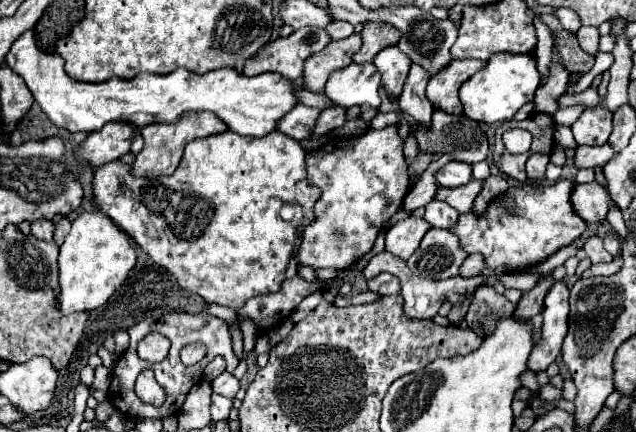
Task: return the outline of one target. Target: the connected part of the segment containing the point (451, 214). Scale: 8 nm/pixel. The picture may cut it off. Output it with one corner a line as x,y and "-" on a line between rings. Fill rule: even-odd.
432,200
428,206
426,206
426,214
424,218
436,226
436,228
452,228
458,220
458,212
448,206
446,202
440,202
440,200

